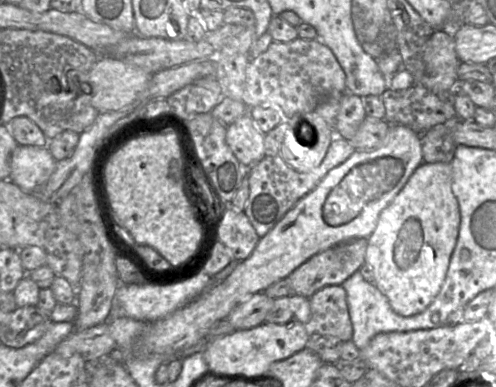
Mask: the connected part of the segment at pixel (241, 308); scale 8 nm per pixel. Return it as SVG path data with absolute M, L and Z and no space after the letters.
M258 292L237 305L226 319L236 330L250 329L265 322L273 304L273 298L265 292Z

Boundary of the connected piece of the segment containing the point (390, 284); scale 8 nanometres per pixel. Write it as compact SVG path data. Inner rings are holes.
M422 163L414 171L394 200L381 212L375 230L368 237L365 264L369 264L372 267L374 284L388 298L392 309L401 316L409 317L423 312L435 299L444 281L450 257L457 241L460 224L459 206L456 198L453 195L451 184L452 167L450 163Z

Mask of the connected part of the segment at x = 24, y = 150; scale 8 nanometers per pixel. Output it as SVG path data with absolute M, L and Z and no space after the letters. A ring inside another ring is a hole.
M19 145L11 156L10 180L31 193L48 181L56 163L47 147Z

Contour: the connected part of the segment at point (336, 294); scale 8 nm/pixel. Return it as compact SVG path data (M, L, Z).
M342 284L323 287L310 297L311 319L308 324L314 335L351 340L353 326L347 304L347 292Z

